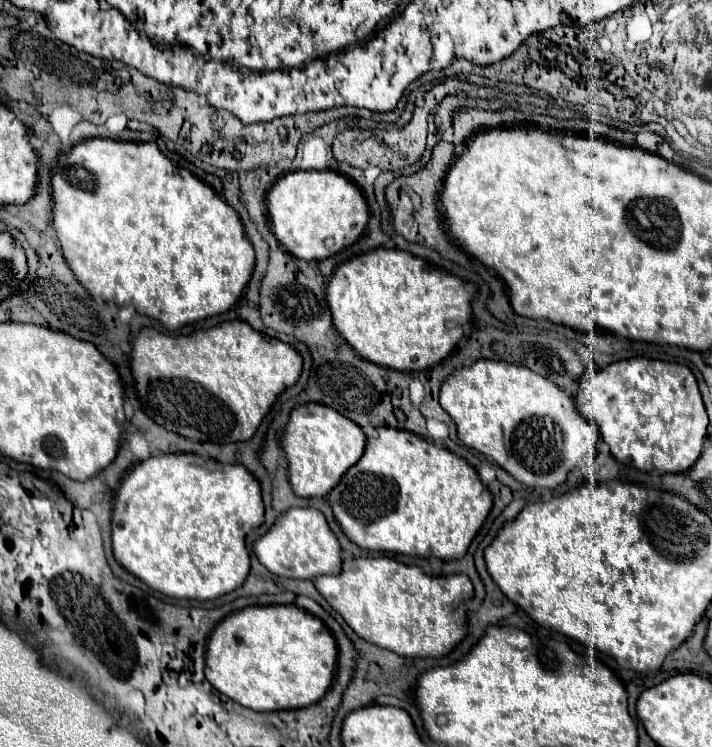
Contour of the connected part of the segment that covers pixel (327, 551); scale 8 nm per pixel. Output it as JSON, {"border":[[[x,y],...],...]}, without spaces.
{"border":[[[291,508],[277,518],[273,528],[255,542],[259,562],[277,576],[313,580],[321,574],[339,574],[341,546],[325,516],[315,508]]]}

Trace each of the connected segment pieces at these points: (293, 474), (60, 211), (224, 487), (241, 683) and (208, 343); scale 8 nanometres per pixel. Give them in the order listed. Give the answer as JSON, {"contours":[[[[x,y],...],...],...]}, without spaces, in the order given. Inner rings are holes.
{"contours":[[[[303,404],[295,408],[281,432],[281,446],[289,462],[289,482],[293,492],[301,498],[325,498],[329,490],[337,486],[341,476],[359,462],[365,442],[363,430],[329,406]]],[[[93,138],[85,140],[69,154],[61,154],[59,166],[55,168],[55,174],[51,178],[53,182],[53,230],[57,232],[57,240],[61,244],[61,252],[79,278],[79,282],[89,290],[93,298],[103,298],[103,300],[113,300],[119,306],[133,304],[139,314],[145,314],[149,318],[159,320],[165,328],[175,330],[183,324],[193,324],[217,314],[227,312],[243,294],[247,288],[247,282],[251,280],[253,268],[255,268],[255,250],[251,242],[245,236],[243,224],[237,216],[237,212],[219,198],[219,194],[193,176],[189,170],[177,170],[175,164],[157,148],[157,144],[147,144],[147,142],[123,142],[123,140],[107,140],[107,138]]],[[[185,452],[155,454],[133,466],[121,482],[111,520],[113,554],[123,568],[165,596],[215,600],[245,582],[251,570],[245,538],[251,530],[261,526],[263,518],[261,482],[241,464],[221,464],[215,460],[213,466],[213,458]]],[[[295,604],[249,606],[229,614],[207,644],[205,678],[233,702],[255,712],[305,708],[319,702],[337,672],[337,642],[329,628]]],[[[243,320],[179,337],[143,328],[133,340],[131,356],[143,410],[171,432],[217,444],[251,440],[275,398],[297,382],[301,366],[303,358],[291,344],[265,336]]]]}

